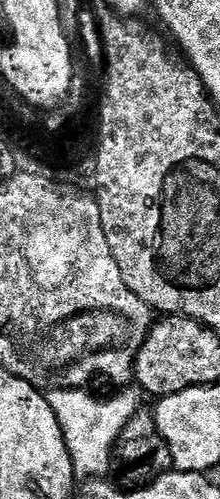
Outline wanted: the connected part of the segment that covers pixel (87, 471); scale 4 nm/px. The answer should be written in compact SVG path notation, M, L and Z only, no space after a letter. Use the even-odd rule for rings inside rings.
M58 387L54 394L52 392L49 394L48 400L62 428L74 464L75 478L102 479L111 472L114 444L118 442L120 431L124 431L128 419L132 419L132 415L138 413L144 397L134 387L126 387L115 392L118 394L108 398L107 401L101 401L100 398L86 392L90 391L85 388Z

